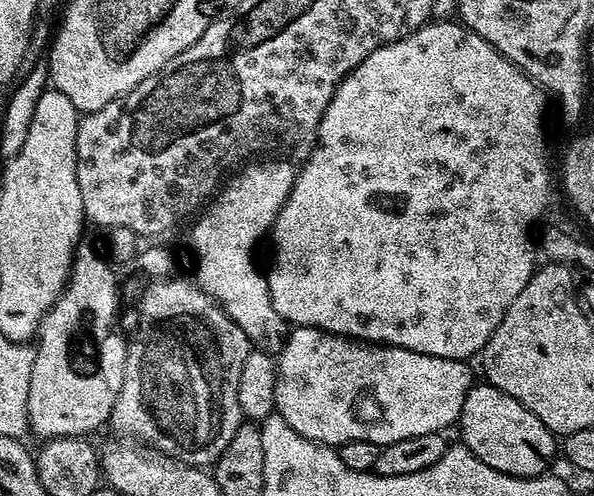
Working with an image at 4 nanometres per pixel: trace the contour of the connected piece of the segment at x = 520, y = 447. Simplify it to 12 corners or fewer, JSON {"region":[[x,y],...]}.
{"region":[[487,382],[462,402],[459,439],[502,474],[545,475],[557,437]]}

